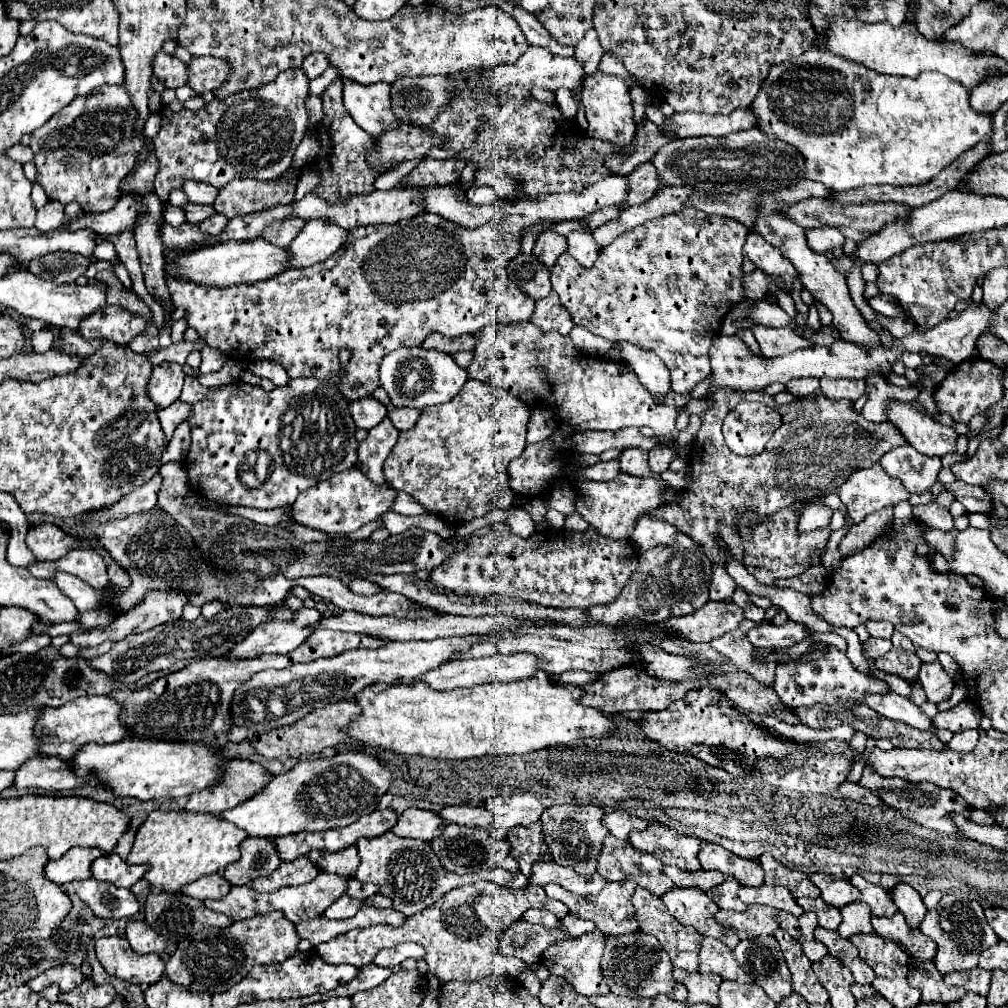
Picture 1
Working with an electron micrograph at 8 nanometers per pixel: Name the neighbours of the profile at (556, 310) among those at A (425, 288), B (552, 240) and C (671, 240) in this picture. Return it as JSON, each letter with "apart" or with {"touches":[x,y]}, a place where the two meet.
{"A":{"touches":[533,311]},"B":"apart","C":{"touches":[564,306]}}

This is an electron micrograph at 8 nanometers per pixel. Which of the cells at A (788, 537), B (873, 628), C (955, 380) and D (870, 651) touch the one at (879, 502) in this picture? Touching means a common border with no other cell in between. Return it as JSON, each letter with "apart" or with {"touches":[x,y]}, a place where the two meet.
{"A":"apart","B":"apart","C":"apart","D":"apart"}

